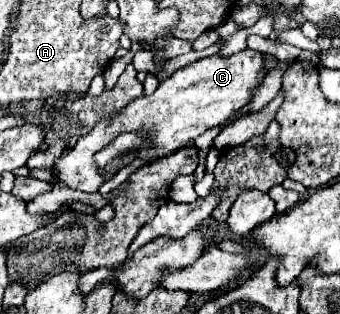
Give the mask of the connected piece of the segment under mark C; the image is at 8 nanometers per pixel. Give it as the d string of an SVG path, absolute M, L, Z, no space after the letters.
M244 49L230 57L220 57L220 55L204 57L200 61L194 61L174 71L168 79L164 79L158 85L154 95L144 95L144 97L138 97L136 101L130 101L120 113L114 113L108 121L100 121L88 135L80 137L76 147L56 163L56 169L58 169L56 173L60 181L64 181L72 189L80 189L88 193L98 191L108 177L112 177L118 169L122 169L136 157L134 153L124 159L116 159L108 165L108 169L104 169L102 175L98 173L98 167L92 155L98 149L102 149L108 141L112 141L112 137L124 131L138 131L138 129L146 131L144 143L140 145L138 153L150 161L150 159L174 153L176 149L184 147L188 141L196 139L210 127L224 125L242 107L250 103L254 91L262 85L262 79L268 73L264 67L264 61L266 61L264 53L254 49Z

